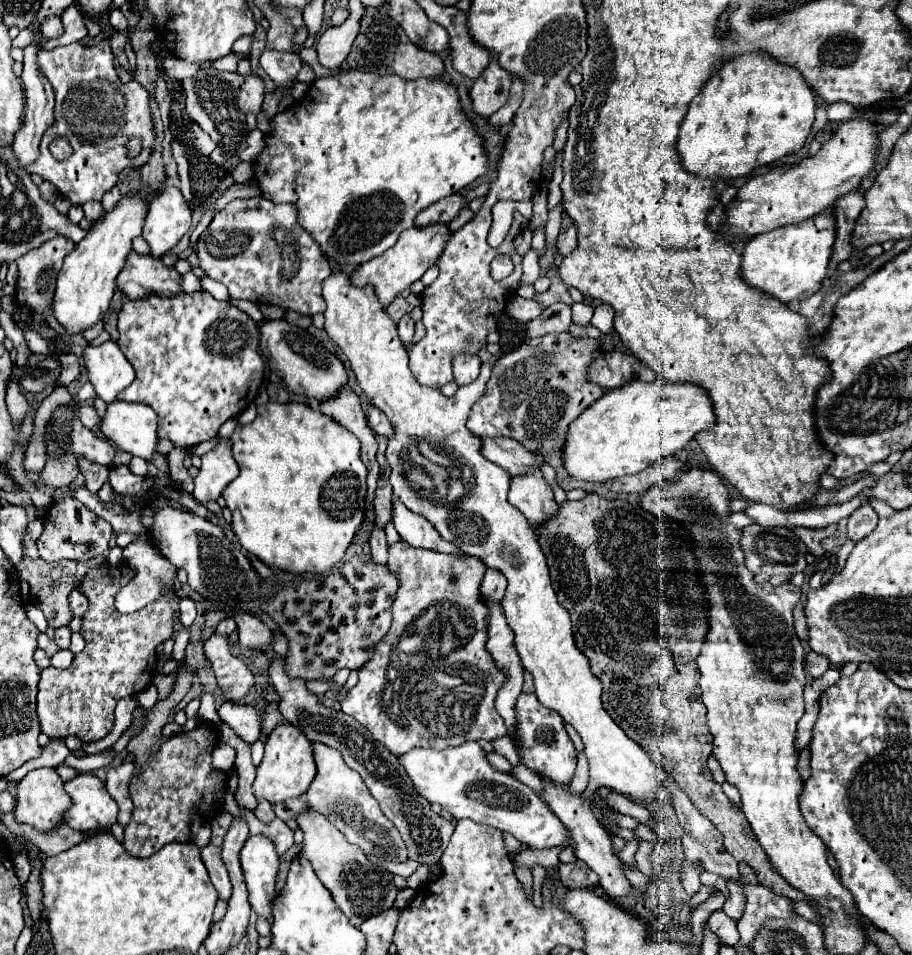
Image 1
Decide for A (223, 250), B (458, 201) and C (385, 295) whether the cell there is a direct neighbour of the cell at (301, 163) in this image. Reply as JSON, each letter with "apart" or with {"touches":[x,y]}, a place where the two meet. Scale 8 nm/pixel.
{"A":{"touches":[298,222]},"B":{"touches":[435,203]},"C":{"touches":[388,248]}}

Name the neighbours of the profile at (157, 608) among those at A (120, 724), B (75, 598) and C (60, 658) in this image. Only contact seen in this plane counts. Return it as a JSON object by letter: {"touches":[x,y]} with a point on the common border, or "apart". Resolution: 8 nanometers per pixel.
{"A":{"touches":[113,721]},"B":{"touches":[86,597]},"C":{"touches":[63,668]}}

